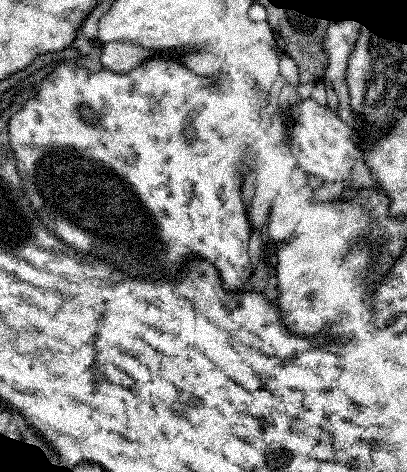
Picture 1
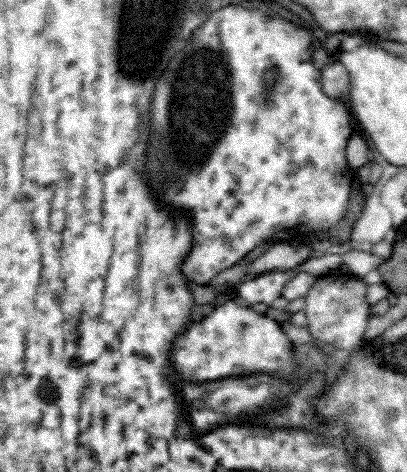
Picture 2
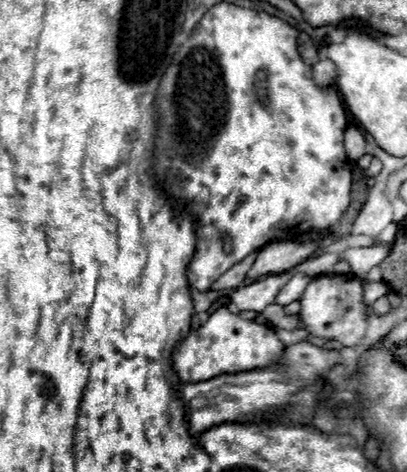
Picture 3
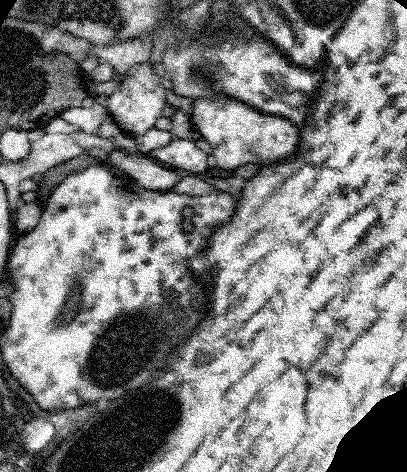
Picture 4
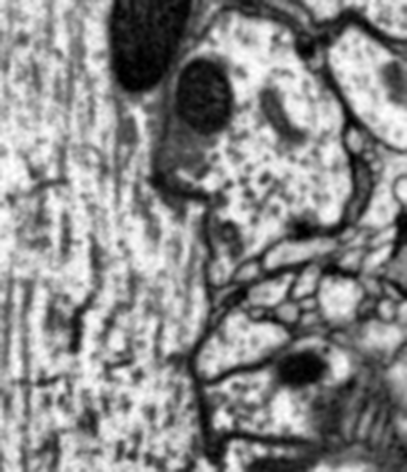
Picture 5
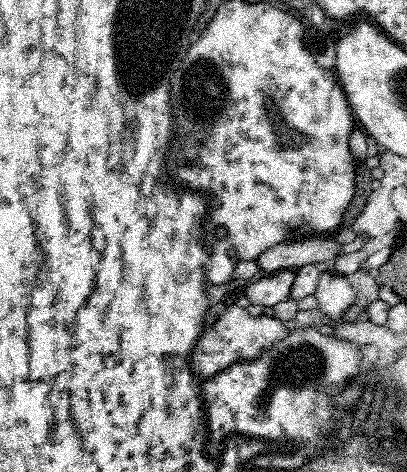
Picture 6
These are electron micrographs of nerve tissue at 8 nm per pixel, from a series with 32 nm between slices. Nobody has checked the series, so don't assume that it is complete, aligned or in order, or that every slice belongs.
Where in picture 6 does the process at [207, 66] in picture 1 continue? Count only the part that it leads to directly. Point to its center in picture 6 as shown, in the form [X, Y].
[358, 142]

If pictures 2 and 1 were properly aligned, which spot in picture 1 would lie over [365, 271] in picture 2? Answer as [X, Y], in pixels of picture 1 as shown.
[298, 93]

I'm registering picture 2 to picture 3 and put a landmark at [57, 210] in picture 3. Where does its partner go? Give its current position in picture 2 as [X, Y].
[58, 213]

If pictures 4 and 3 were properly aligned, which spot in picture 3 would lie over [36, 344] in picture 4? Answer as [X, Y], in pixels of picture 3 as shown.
[264, 49]

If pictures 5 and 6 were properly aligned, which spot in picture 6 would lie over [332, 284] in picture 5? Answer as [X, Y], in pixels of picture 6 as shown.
[328, 286]

